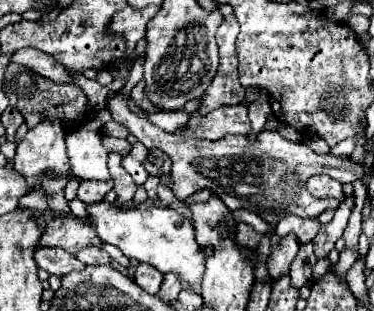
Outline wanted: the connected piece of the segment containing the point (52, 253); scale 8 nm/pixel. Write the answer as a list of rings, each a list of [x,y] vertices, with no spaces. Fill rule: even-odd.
[[[43,245],[35,249],[35,263],[57,277],[85,267],[85,263],[77,261],[71,253],[63,251],[61,247],[43,247]]]

